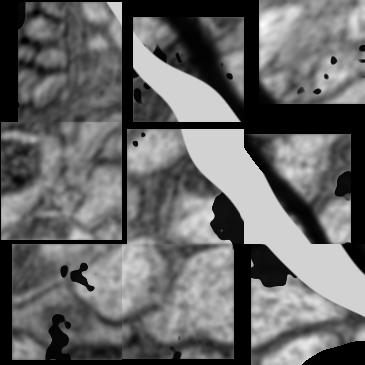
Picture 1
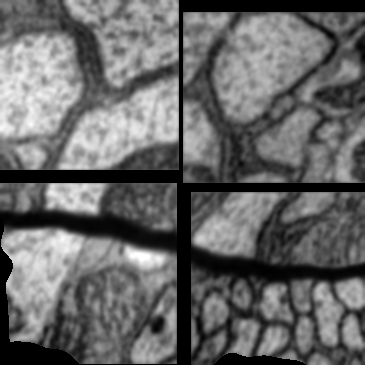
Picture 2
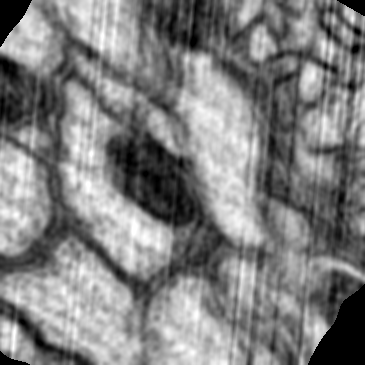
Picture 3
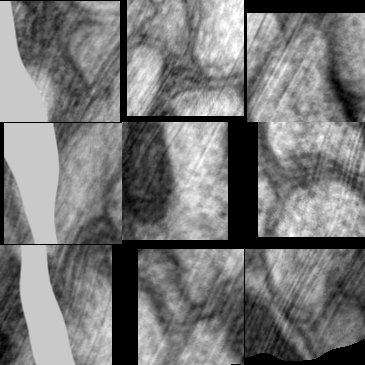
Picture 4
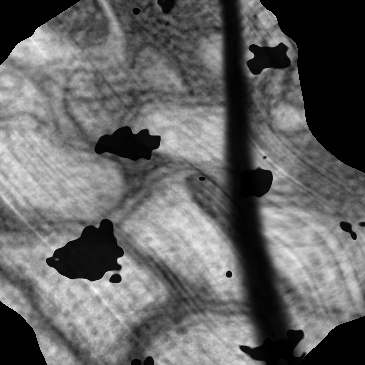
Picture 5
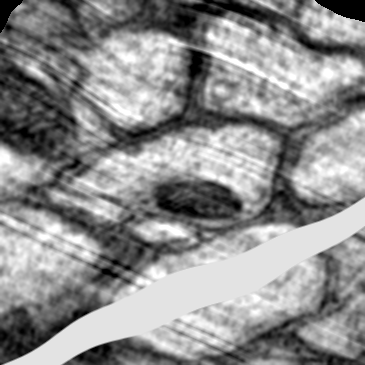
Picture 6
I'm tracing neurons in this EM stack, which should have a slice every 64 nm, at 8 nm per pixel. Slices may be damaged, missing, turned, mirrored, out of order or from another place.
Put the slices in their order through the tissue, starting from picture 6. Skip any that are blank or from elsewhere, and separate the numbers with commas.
6, 5, 4, 3, 2, 1

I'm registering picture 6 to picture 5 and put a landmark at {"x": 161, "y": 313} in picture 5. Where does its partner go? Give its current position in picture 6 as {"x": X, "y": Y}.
{"x": 190, "y": 86}

